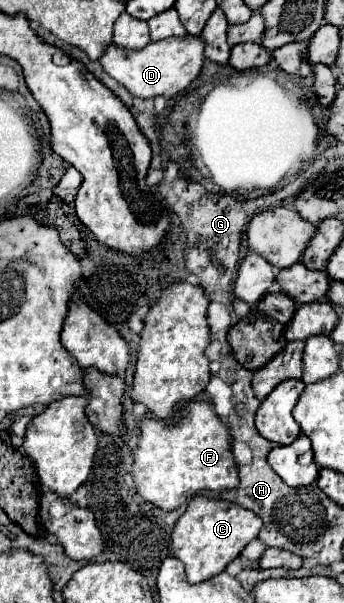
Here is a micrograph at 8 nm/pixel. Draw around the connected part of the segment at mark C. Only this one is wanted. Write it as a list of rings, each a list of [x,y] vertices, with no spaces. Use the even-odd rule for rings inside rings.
[[[195,496],[187,504],[185,514],[177,520],[171,536],[171,554],[185,564],[185,574],[191,584],[205,582],[225,570],[241,550],[257,538],[263,522],[251,510],[237,506],[229,500],[213,500],[207,496]]]

